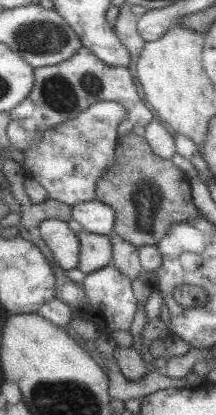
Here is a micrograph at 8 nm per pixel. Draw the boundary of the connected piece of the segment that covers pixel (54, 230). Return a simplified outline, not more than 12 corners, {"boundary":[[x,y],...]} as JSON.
{"boundary":[[49,218],[41,237],[62,269],[77,268],[81,244],[68,223]]}

